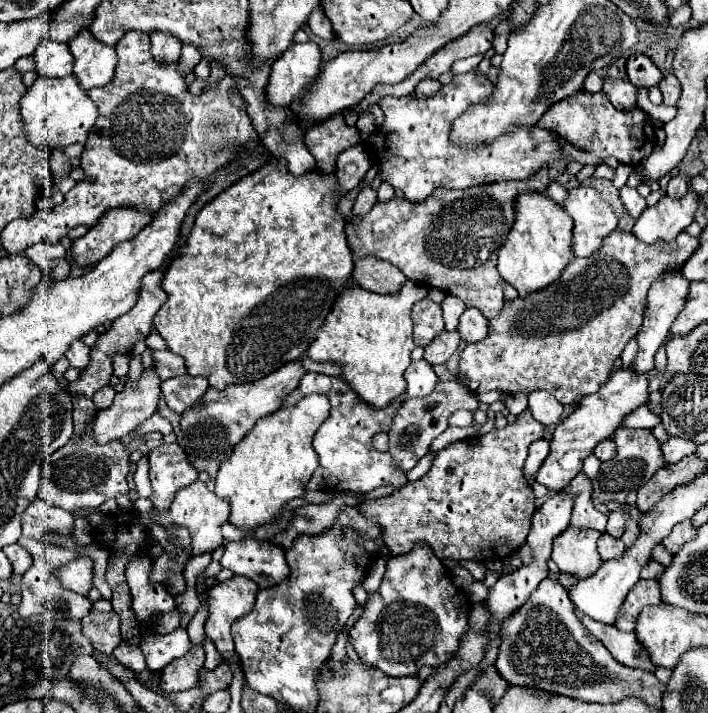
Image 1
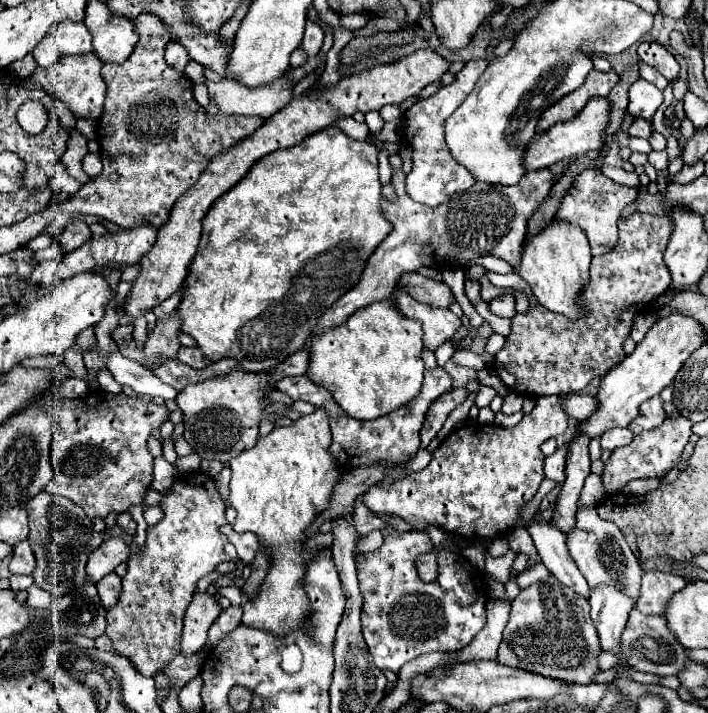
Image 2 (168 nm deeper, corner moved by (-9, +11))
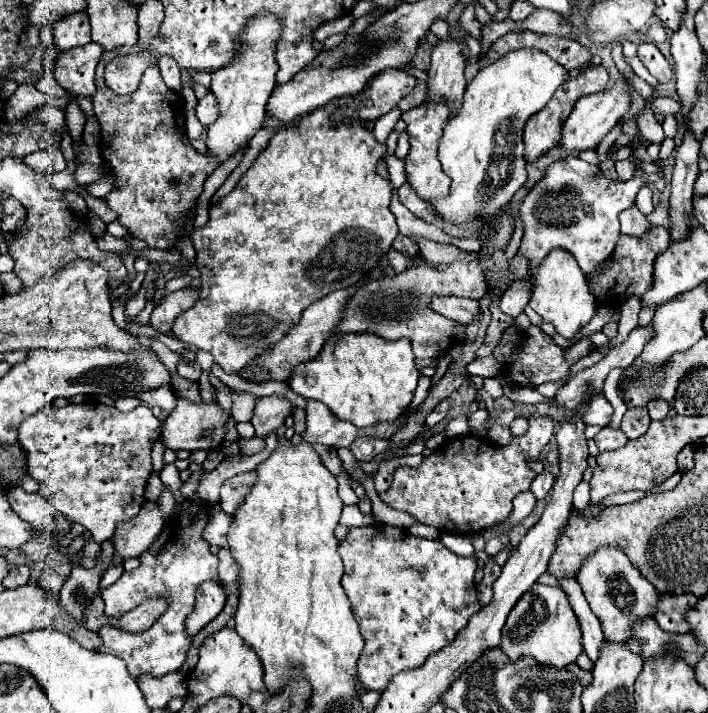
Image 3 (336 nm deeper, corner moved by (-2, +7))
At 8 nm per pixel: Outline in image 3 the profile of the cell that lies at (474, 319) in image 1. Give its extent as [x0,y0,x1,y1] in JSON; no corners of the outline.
[500,277,530,317]

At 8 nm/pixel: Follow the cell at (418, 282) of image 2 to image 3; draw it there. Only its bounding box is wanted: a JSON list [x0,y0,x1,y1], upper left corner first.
[430,297,478,325]

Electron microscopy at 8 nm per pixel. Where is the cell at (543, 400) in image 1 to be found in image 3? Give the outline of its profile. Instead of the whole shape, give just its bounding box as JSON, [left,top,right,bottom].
[580,395,612,427]

